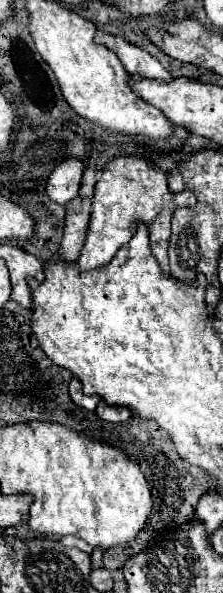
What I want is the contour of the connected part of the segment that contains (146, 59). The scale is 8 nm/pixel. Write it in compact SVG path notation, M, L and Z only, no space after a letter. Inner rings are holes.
M97 32L95 40L103 46L107 46L111 52L115 52L131 76L139 76L139 78L145 76L145 78L161 80L161 82L173 80L173 76L161 66L159 60L155 60L149 52L125 42L123 38L117 38L117 36L111 36L105 32Z

